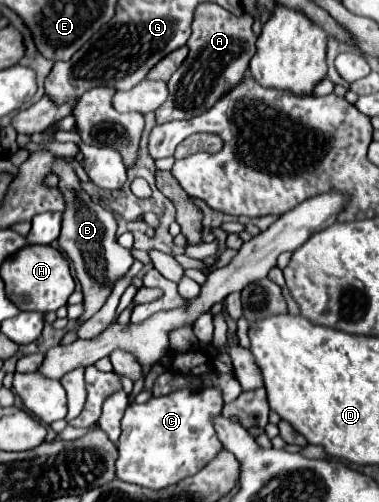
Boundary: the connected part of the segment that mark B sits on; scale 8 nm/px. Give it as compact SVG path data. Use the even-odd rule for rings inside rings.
M55 157L53 161L53 169L51 173L55 173L59 177L59 185L57 189L63 195L65 201L65 211L63 211L63 225L61 225L61 235L59 235L59 247L61 251L69 257L69 261L75 267L75 277L81 283L83 289L83 315L77 319L77 325L73 331L65 333L65 337L61 339L61 345L69 345L73 341L77 341L75 331L87 321L91 319L107 301L107 297L113 291L113 285L117 279L125 277L127 271L133 265L133 255L129 249L121 247L117 243L117 221L115 215L111 211L107 211L105 207L101 207L99 203L95 203L81 187L81 181L73 169L73 165L67 161L67 157Z

